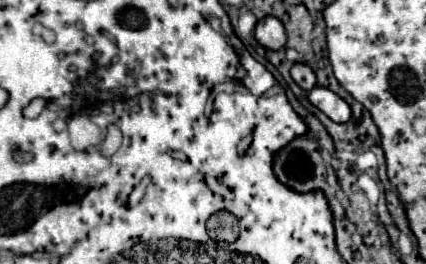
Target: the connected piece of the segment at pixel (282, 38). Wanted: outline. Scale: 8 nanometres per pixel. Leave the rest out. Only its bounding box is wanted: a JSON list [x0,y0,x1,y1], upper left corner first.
[255,17,287,49]

